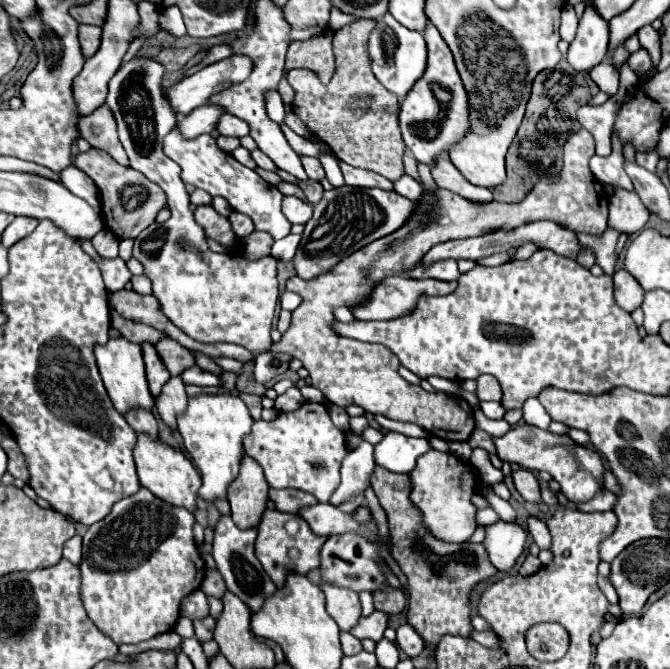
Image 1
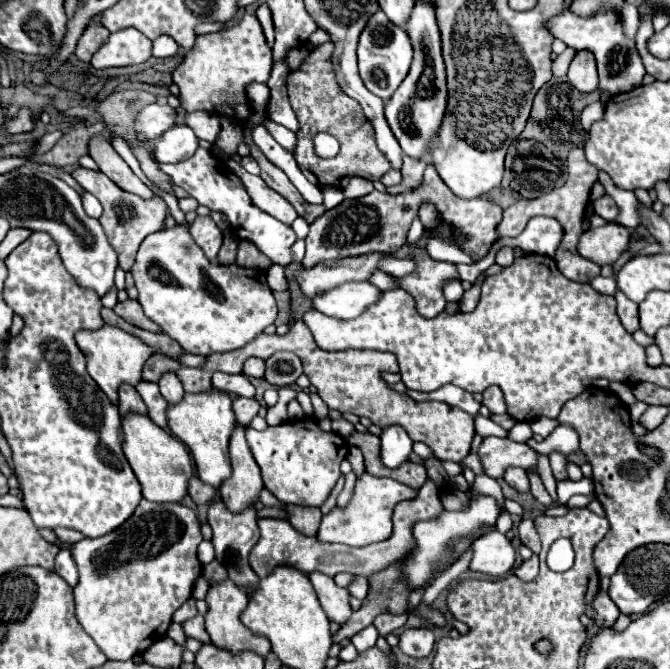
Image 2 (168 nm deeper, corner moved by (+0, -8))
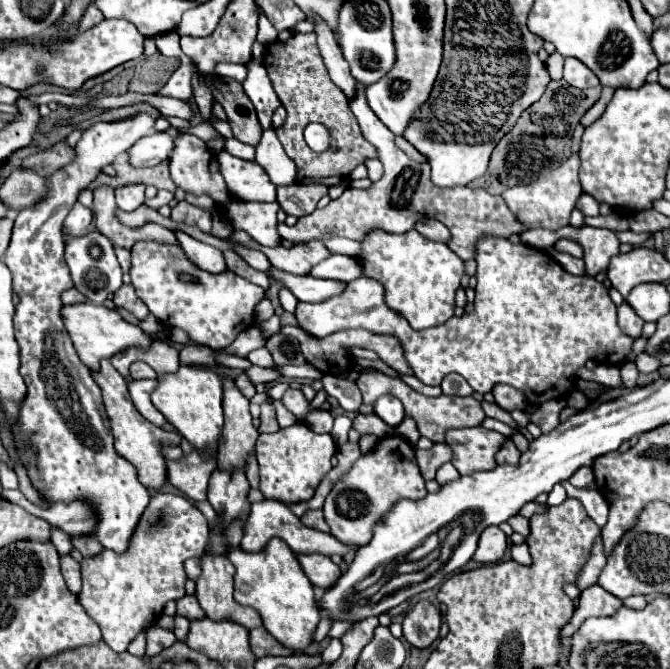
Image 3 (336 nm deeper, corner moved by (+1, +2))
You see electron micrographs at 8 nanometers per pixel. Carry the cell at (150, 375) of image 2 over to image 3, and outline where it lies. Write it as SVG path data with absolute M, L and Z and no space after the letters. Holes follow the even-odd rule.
M135 362L131 364L131 378L133 380L143 380L143 378L157 378L157 372L147 366L145 362Z

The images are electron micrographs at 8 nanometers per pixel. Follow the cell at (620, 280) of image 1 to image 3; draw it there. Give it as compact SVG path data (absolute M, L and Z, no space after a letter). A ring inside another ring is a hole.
M623 302L623 308L619 308L619 328L623 330L623 334L637 340L643 334L643 324L645 322L635 314L635 310L631 310L631 306Z

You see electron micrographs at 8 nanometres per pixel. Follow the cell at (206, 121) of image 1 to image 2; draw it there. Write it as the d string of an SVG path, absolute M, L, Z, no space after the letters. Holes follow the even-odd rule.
M180 124L176 128L170 128L160 136L160 140L154 142L156 148L156 160L162 162L180 162L190 158L198 148L198 136L192 132L190 126Z

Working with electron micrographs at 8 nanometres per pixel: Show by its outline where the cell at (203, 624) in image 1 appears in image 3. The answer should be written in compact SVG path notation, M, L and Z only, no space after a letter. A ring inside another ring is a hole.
M183 596L177 600L177 614L179 616L185 616L189 620L199 620L205 616L205 612L201 610L199 602L195 596Z

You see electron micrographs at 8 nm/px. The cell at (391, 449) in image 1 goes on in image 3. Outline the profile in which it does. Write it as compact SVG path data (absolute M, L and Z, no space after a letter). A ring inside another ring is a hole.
M385 394L375 402L375 414L389 426L399 426L399 422L405 416L403 404L399 402L399 398L395 398L391 394Z

